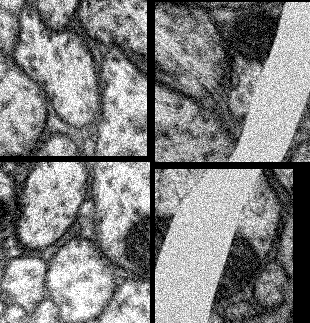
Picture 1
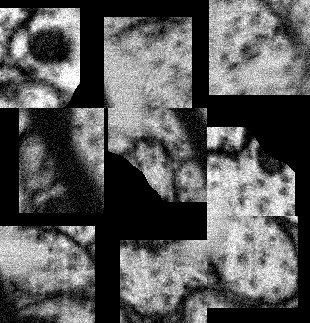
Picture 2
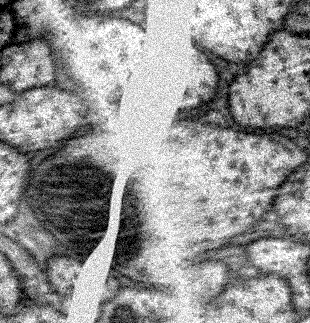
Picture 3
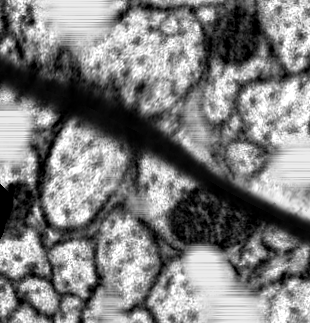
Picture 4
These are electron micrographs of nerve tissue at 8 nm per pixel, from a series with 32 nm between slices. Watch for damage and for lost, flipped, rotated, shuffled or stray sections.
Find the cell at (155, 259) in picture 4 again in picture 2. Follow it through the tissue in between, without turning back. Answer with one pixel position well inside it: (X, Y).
(50, 263)

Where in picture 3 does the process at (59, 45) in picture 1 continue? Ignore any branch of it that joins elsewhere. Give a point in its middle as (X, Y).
(277, 91)

